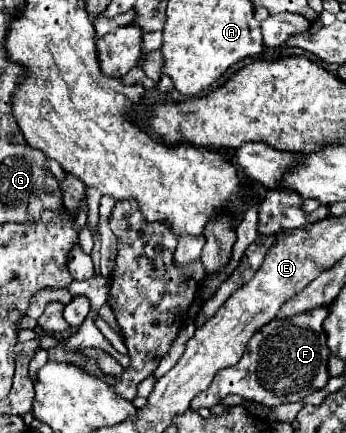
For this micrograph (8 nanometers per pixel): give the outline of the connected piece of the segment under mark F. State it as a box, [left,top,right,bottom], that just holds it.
[190,306,330,410]

